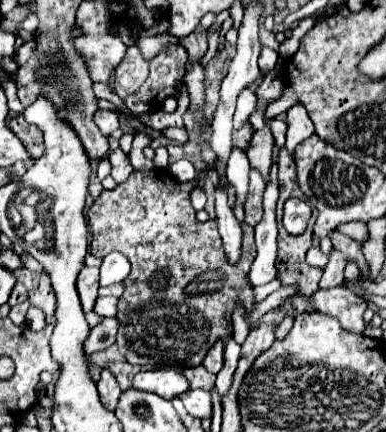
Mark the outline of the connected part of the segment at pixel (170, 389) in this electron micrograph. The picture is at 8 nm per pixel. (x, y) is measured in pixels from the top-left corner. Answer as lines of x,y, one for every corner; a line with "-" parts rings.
157,369
157,371
139,371
133,377
131,387
141,391
151,391
161,395
163,399
169,399
181,395
189,387
189,383
175,369

